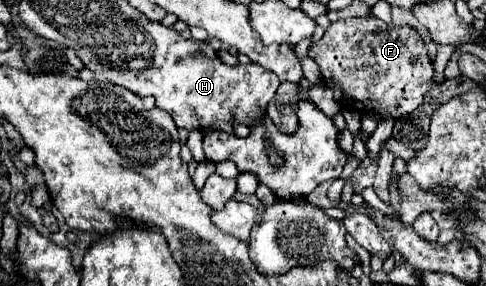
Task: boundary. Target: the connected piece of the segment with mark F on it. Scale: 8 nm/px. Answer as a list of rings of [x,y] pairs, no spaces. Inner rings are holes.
[[[376,16],[332,22],[330,28],[324,32],[324,36],[310,46],[308,56],[320,66],[322,80],[334,92],[336,102],[340,102],[344,108],[354,108],[360,114],[366,112],[378,112],[380,116],[392,114],[398,120],[414,112],[424,102],[424,96],[438,86],[432,82],[434,76],[432,60],[418,32],[412,30],[410,26],[388,26]]]

